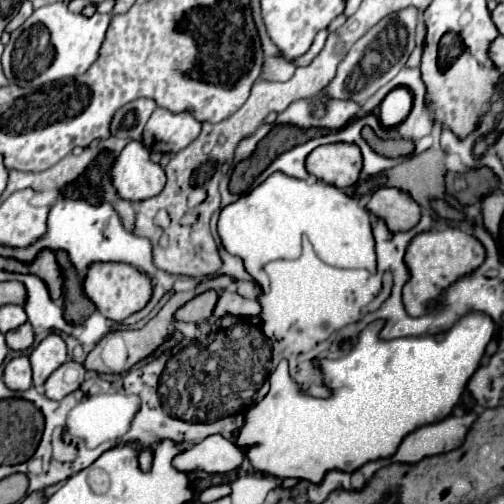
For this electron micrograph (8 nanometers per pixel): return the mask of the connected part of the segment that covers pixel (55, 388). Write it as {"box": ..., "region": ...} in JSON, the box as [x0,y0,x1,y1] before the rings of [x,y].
{"box":[44,361,84,399],"region":[[[66,361],[64,365],[60,365],[44,383],[46,389],[46,397],[50,399],[64,399],[68,393],[76,391],[82,381],[84,381],[84,365],[76,363],[76,361]]]}

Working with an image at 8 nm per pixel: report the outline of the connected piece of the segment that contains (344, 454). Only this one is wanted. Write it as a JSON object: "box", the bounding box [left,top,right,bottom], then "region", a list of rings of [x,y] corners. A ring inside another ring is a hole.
{"box":[236,311,496,483],"region":[[[478,311],[462,315],[450,329],[442,331],[442,341],[438,341],[436,335],[384,341],[380,339],[382,325],[384,321],[360,331],[354,347],[346,355],[318,361],[322,383],[330,389],[330,397],[326,399],[306,395],[304,389],[290,377],[288,361],[282,359],[278,363],[276,371],[270,375],[270,393],[246,413],[244,427],[236,439],[236,443],[242,447],[250,445],[246,457],[252,461],[256,471],[282,479],[296,477],[310,483],[320,483],[326,471],[338,469],[354,473],[368,461],[392,457],[408,433],[416,431],[420,425],[436,423],[452,413],[462,391],[466,389],[468,379],[478,369],[488,341],[496,331],[494,321]]]}

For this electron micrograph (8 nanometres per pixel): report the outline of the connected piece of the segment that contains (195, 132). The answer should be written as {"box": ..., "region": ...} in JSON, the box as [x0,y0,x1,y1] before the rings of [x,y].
{"box":[142,107,200,153],"region":[[[156,107],[148,119],[142,135],[142,143],[158,153],[178,153],[188,147],[200,135],[200,121],[190,113],[172,113],[164,107]]]}

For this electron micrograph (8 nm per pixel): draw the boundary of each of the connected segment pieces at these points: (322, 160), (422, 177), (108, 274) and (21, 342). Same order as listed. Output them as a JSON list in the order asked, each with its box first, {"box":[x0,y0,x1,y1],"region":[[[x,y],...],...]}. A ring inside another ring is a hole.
[{"box":[306,143,362,187],"region":[[[352,143],[320,145],[306,157],[306,169],[316,179],[334,187],[350,187],[362,171],[360,149]]]},{"box":[384,147,444,207],"region":[[[434,147],[406,157],[402,163],[384,171],[386,185],[410,193],[412,199],[424,207],[430,199],[444,197],[444,157],[444,151]]]},{"box":[84,263,152,323],"region":[[[92,263],[92,265],[88,265],[88,273],[84,277],[84,293],[104,317],[120,323],[128,315],[140,311],[150,301],[152,283],[142,271],[138,271],[132,265],[126,265],[126,263]]]},{"box":[6,323,34,351],"region":[[[24,323],[20,325],[20,329],[14,329],[12,333],[6,333],[6,345],[14,351],[20,351],[20,349],[28,349],[34,341],[34,333],[32,333],[32,325],[30,323]]]}]

